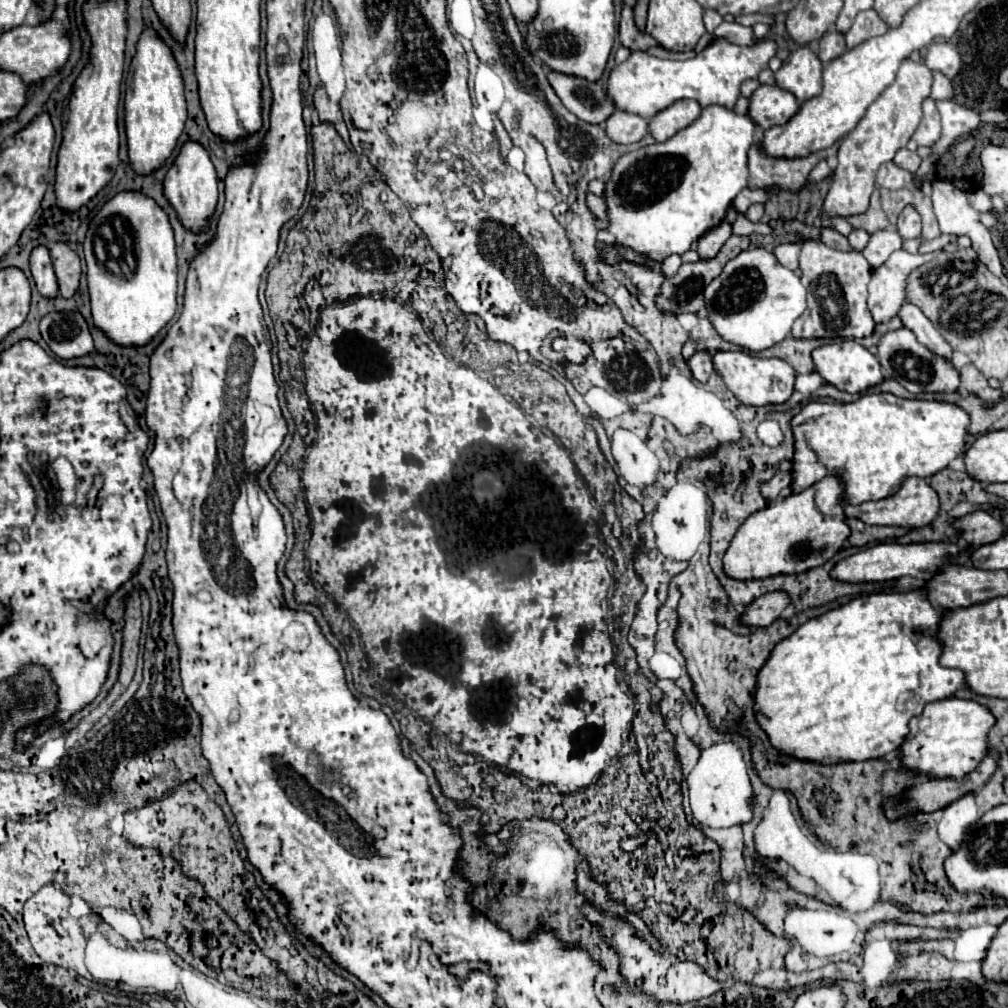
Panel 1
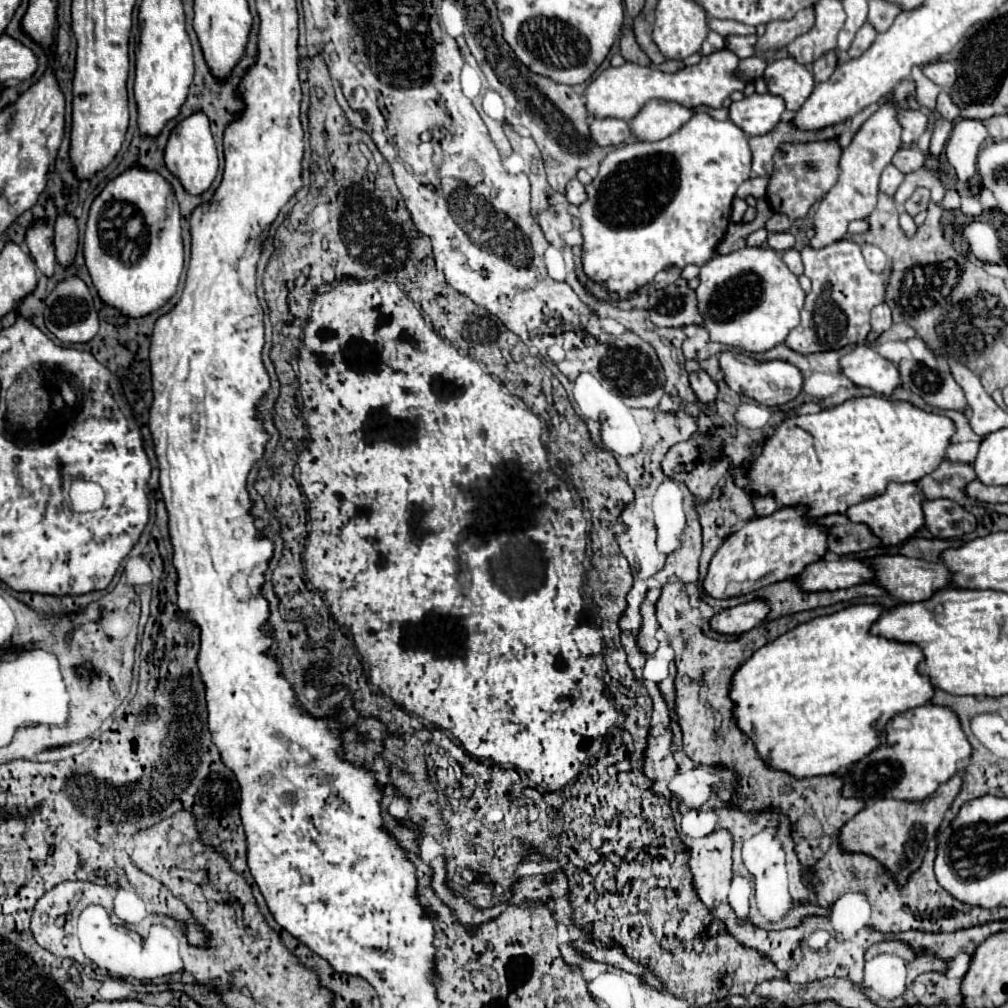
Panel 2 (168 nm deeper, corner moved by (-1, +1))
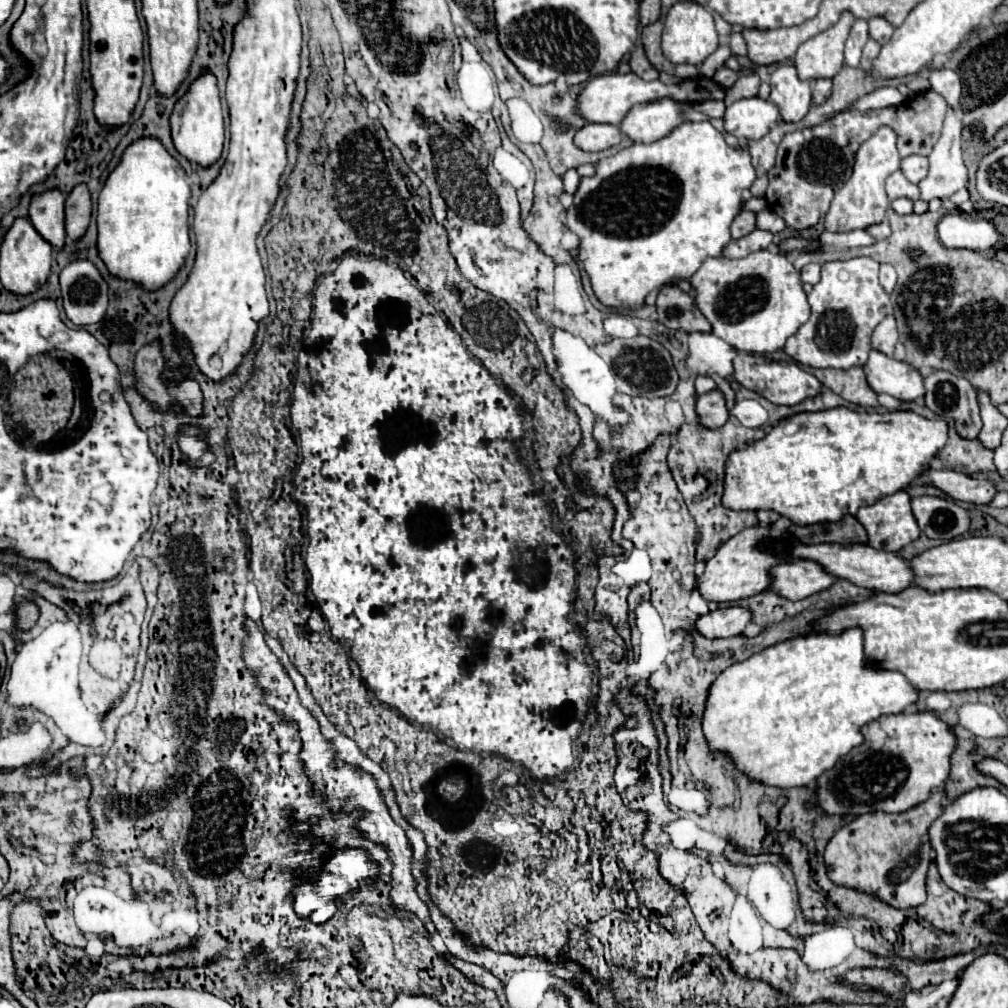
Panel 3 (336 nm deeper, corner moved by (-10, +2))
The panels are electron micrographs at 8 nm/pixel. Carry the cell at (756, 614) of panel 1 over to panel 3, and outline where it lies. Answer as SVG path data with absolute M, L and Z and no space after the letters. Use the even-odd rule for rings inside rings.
M728 606L698 616L694 626L706 638L730 638L744 632L750 622L750 614L742 606Z

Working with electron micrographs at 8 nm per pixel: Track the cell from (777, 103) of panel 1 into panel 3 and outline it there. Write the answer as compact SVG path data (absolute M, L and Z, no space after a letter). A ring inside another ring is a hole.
M744 98L726 108L724 114L724 130L728 134L734 134L736 138L754 140L768 134L770 126L780 118L778 108L768 102L754 98Z

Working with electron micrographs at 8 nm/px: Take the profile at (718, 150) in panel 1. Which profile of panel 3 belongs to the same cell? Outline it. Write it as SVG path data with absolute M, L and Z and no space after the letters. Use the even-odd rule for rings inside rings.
M682 122L680 126L676 126L666 138L660 138L652 144L632 144L624 150L620 150L614 156L602 158L596 164L596 172L594 176L582 178L580 186L574 194L574 204L566 210L566 228L570 228L574 234L578 234L580 238L580 246L578 246L578 256L584 264L586 274L590 276L592 282L592 290L596 294L596 298L604 304L604 306L612 306L612 308L628 308L628 310L638 310L644 306L644 298L648 296L648 292L664 286L668 280L672 278L690 278L690 274L694 274L694 270L698 270L698 266L702 266L702 262L706 258L718 258L722 256L722 250L726 246L726 242L730 242L730 224L734 220L734 216L742 210L742 190L750 188L752 182L756 180L756 172L752 168L750 162L750 152L746 148L732 148L726 144L724 136L708 122Z

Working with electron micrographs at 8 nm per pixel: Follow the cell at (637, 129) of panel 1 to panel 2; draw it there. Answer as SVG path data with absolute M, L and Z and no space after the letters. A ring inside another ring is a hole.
M607 117L607 119L593 119L591 125L591 135L593 135L593 141L601 147L615 147L615 145L621 145L629 135L631 135L631 127L627 121L623 119L613 119L613 117Z

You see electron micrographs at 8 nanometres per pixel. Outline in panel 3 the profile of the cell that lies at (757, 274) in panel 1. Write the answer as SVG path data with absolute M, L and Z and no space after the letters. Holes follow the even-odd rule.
M758 250L748 254L746 258L730 260L730 258L708 258L694 276L688 278L692 288L696 290L696 306L700 312L708 318L712 324L712 332L730 342L732 348L742 352L754 352L754 354L766 354L776 352L784 346L784 342L810 318L810 306L806 300L806 294L802 290L800 274L794 270L794 266L788 262L788 258L780 252L772 250Z

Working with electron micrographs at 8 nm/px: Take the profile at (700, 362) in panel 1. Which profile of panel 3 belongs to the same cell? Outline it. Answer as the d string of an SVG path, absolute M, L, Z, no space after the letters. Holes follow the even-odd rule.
M712 390L708 394L702 394L696 400L696 414L704 428L720 428L728 420L728 410L724 404L724 396L720 390Z

